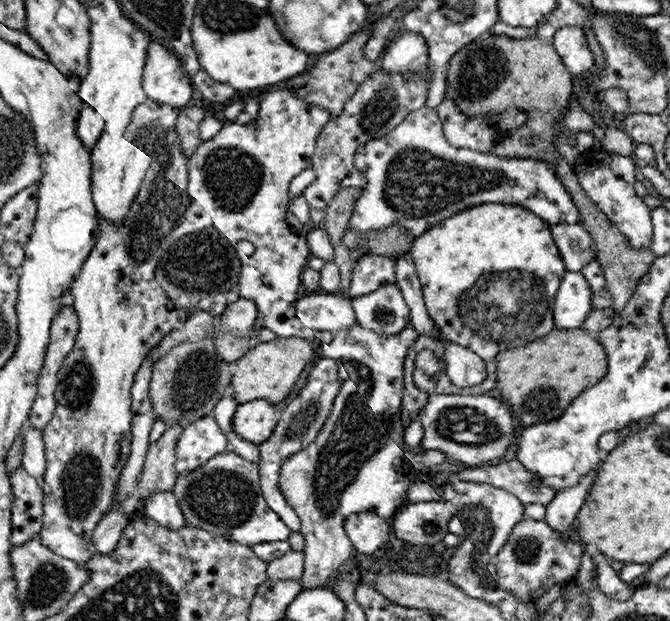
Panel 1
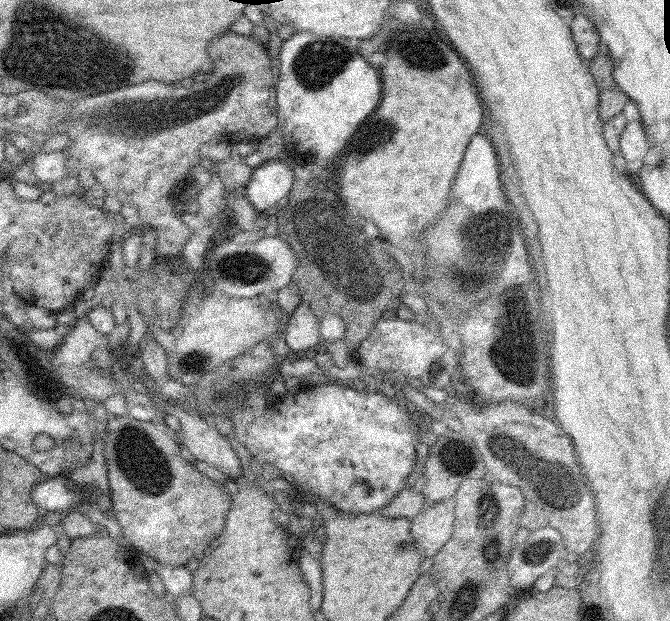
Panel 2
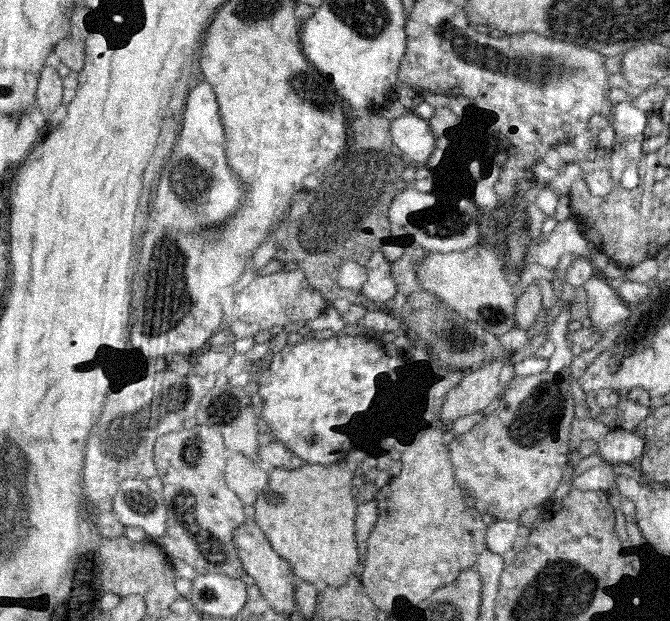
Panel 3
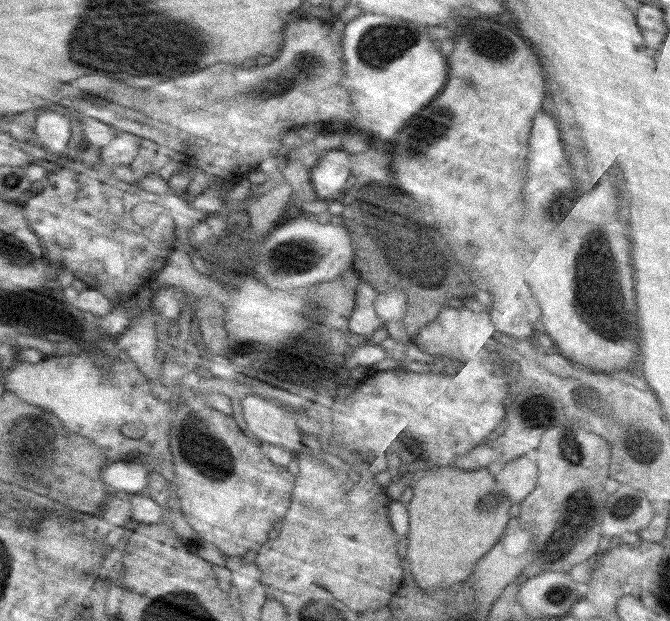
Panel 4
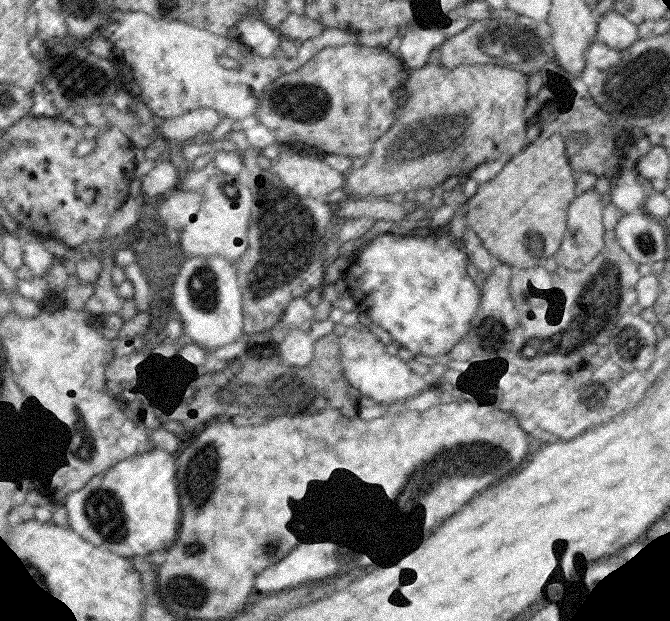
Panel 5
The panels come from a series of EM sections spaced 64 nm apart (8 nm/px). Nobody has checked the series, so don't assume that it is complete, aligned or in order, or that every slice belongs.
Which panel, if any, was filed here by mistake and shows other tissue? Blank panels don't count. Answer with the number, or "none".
1

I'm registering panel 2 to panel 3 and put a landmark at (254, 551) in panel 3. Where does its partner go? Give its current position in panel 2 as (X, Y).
(424, 601)

